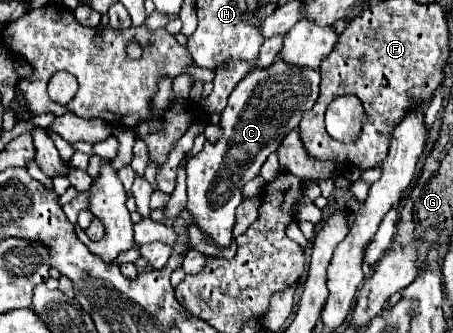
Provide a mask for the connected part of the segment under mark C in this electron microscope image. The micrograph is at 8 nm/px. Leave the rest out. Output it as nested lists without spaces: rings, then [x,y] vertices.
[[[281,59],[265,69],[249,71],[233,89],[219,123],[223,137],[215,145],[207,143],[203,151],[187,163],[187,211],[193,217],[193,225],[217,247],[227,249],[233,241],[231,231],[235,225],[235,209],[243,201],[243,185],[259,175],[265,159],[277,151],[287,133],[299,127],[303,113],[315,105],[317,97],[319,71],[287,65],[287,61]]]

